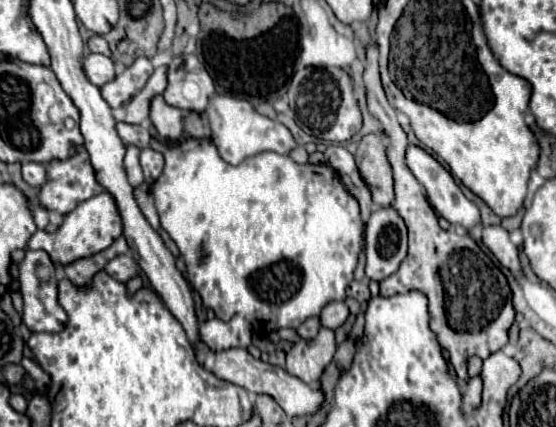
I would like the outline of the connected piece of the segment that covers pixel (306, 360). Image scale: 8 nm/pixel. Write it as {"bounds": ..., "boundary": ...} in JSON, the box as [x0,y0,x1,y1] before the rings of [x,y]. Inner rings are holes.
{"bounds":[286,327,336,383],"boundary":[[[322,327],[310,341],[298,341],[286,355],[286,371],[304,383],[318,381],[336,351],[334,331]]]}

